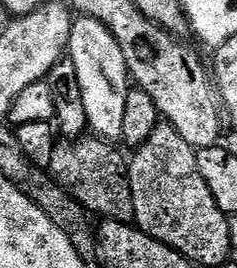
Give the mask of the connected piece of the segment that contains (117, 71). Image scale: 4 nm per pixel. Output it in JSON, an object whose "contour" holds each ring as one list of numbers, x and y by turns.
{"contour":[[78,16,70,26,68,58,76,66,89,131,107,142,121,137,124,102,132,81,130,71,126,69,124,62,124,52,120,50,114,36,99,20,94,20,90,16]]}

